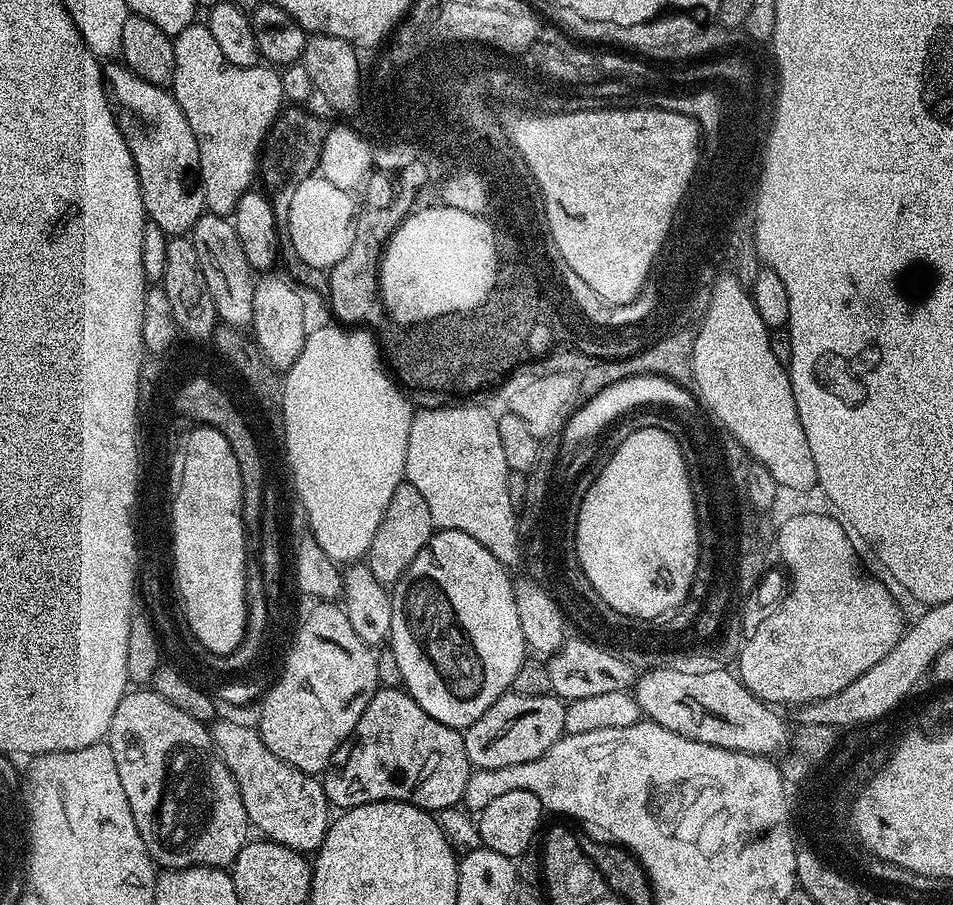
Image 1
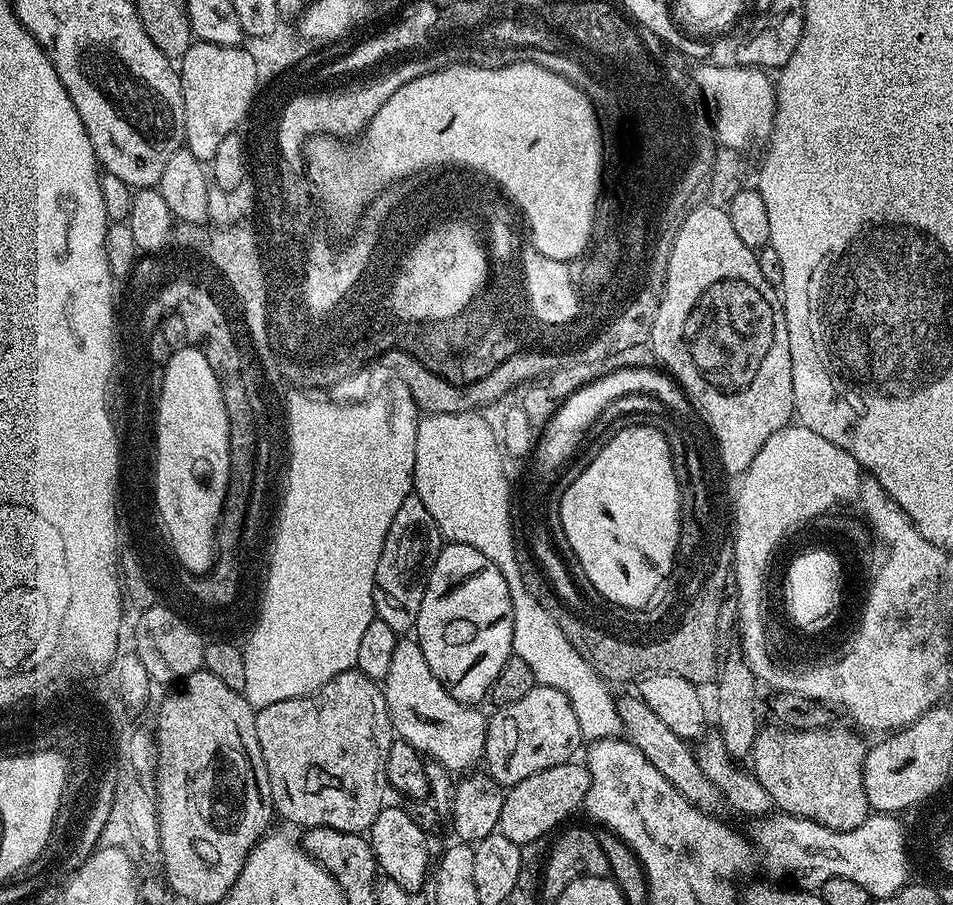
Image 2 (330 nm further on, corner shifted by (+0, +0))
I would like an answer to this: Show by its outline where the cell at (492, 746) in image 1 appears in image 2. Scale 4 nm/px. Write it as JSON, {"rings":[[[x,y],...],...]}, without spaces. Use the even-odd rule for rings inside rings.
{"rings":[[[537,686],[530,694],[518,698],[518,702],[499,705],[495,711],[487,717],[482,764],[487,775],[493,776],[505,789],[513,788],[522,778],[530,778],[530,774],[538,774],[538,770],[569,763],[575,757],[572,755],[576,747],[582,744],[574,706],[570,706],[562,690]]]}

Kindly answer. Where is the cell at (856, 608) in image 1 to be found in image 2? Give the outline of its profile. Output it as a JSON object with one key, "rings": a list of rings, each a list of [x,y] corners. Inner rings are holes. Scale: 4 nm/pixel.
{"rings":[[[821,726],[801,732],[771,727],[757,731],[750,768],[766,794],[770,794],[773,805],[781,813],[818,822],[830,830],[849,832],[854,826],[862,826],[870,815],[864,785],[864,763],[869,750],[865,737],[851,727]]]}

